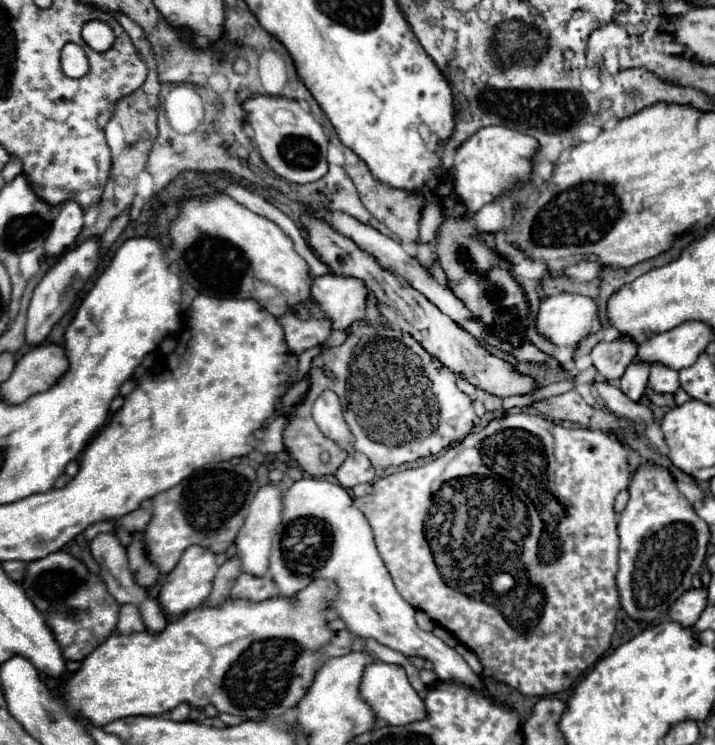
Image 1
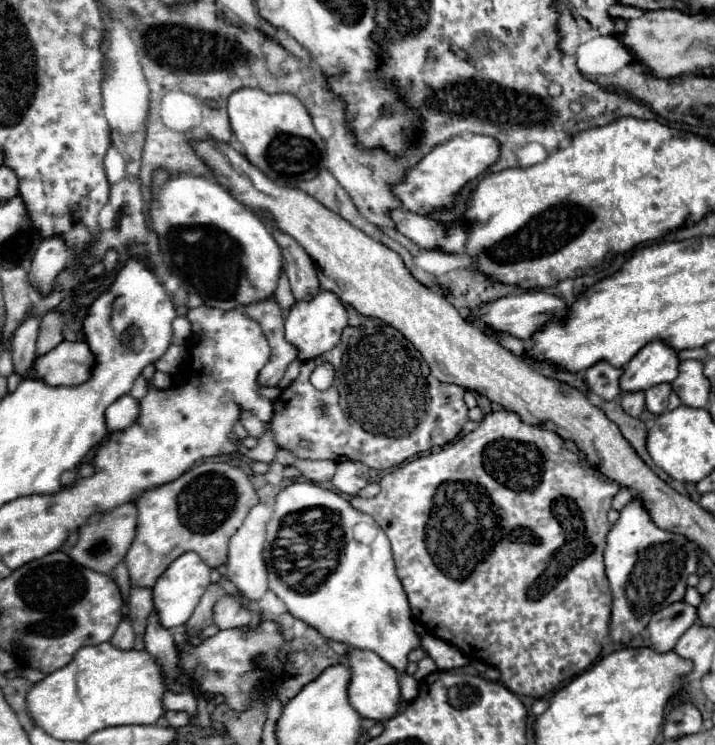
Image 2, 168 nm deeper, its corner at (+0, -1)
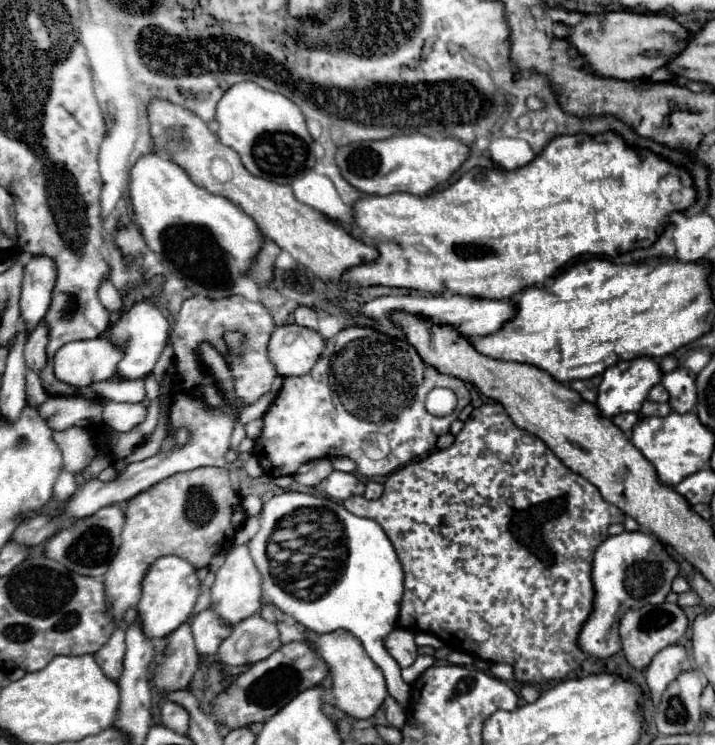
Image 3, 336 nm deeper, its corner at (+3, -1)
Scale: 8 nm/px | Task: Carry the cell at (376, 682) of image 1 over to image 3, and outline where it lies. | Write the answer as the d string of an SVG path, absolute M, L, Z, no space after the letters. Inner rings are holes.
M340 629L334 633L320 635L316 639L316 651L330 667L330 675L332 675L330 693L334 699L334 707L338 707L340 711L344 711L346 715L350 715L354 719L372 717L382 707L388 691L386 691L386 681L384 681L382 671L366 655L364 645L352 633Z

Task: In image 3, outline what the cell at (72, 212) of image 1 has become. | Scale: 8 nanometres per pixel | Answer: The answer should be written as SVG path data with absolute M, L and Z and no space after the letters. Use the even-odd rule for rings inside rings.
M34 255L26 267L24 267L24 283L22 283L22 299L20 299L20 311L26 325L30 325L28 331L38 325L38 321L44 319L52 289L56 283L56 265L46 255Z

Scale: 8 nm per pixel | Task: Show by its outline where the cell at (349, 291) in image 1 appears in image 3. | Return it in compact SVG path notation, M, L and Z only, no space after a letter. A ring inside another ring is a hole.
M298 323L276 327L268 345L270 361L282 377L308 373L322 357L324 349L326 339L318 331Z

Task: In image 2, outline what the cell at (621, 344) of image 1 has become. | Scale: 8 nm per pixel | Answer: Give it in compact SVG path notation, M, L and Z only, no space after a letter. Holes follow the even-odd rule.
M599 361L597 365L589 367L583 375L583 381L585 381L585 387L589 393L595 393L599 395L603 401L613 401L619 397L619 377L621 377L621 369L609 365L607 361Z

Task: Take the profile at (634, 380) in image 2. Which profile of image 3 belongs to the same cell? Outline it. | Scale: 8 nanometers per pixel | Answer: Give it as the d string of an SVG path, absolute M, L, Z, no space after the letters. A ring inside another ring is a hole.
M636 357L634 361L620 361L618 365L612 365L610 369L606 369L606 373L602 375L596 405L598 405L598 409L602 409L602 413L606 413L606 417L614 417L624 411L638 413L642 407L642 401L648 399L650 389L654 385L658 385L660 381L662 381L662 369L656 359Z

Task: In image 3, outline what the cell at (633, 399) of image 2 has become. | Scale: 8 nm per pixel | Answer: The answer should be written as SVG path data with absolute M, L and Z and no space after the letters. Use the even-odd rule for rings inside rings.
M620 413L618 417L612 417L614 425L618 425L622 431L630 431L638 423L638 413Z

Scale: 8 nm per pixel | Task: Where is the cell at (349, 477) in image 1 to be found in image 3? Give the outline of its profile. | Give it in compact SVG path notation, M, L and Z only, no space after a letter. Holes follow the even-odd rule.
M334 471L330 477L326 477L318 485L318 491L326 493L328 497L332 497L336 501L346 501L352 495L362 495L364 493L364 483L354 473Z

